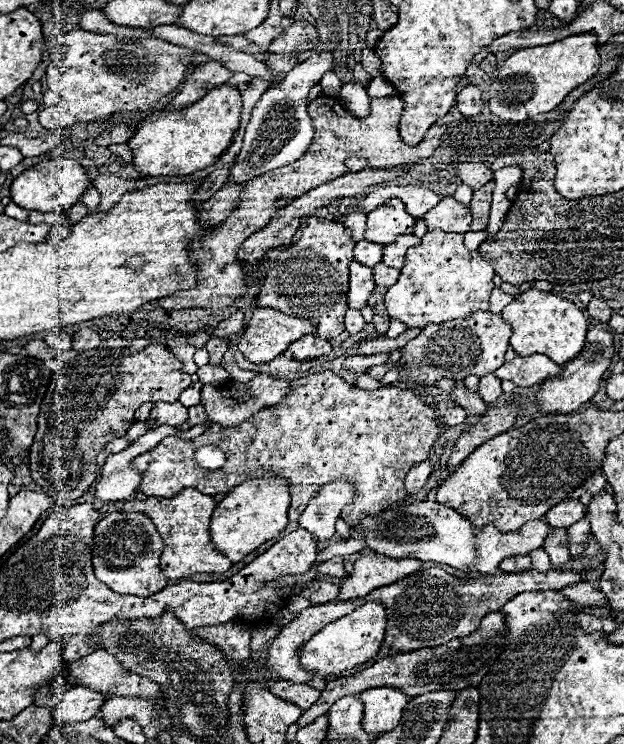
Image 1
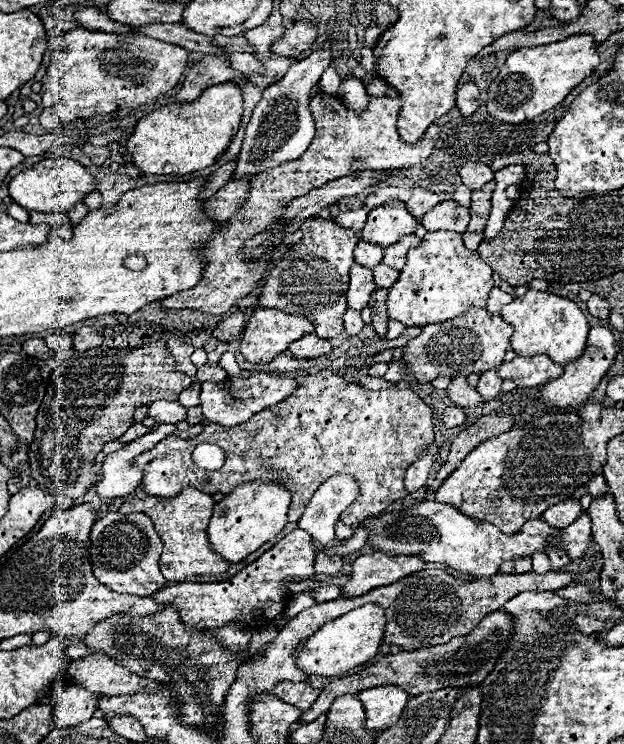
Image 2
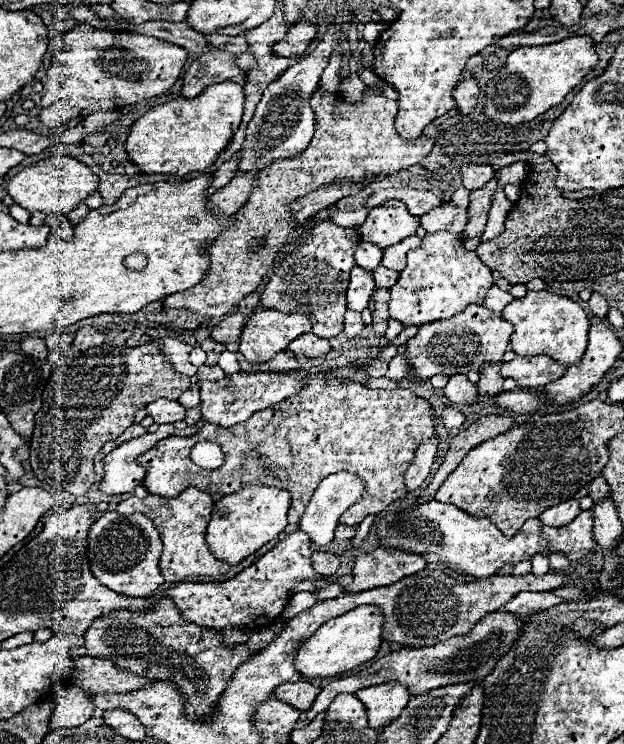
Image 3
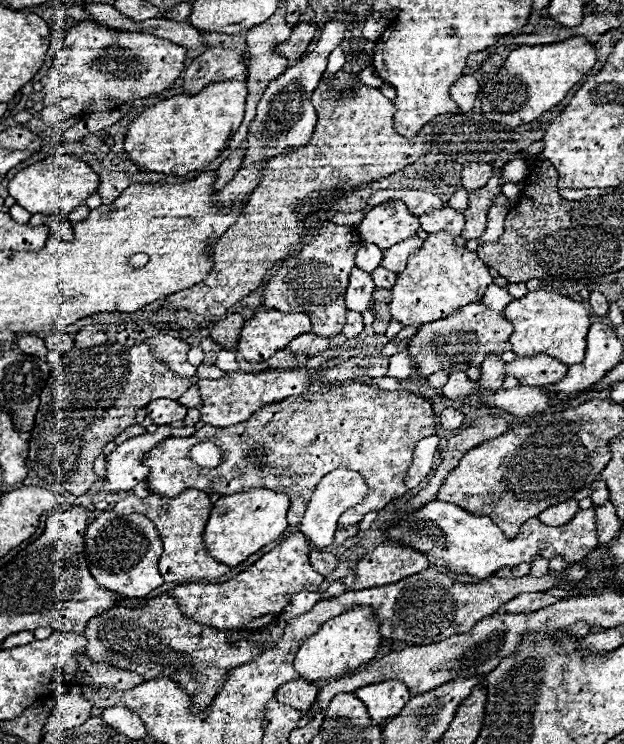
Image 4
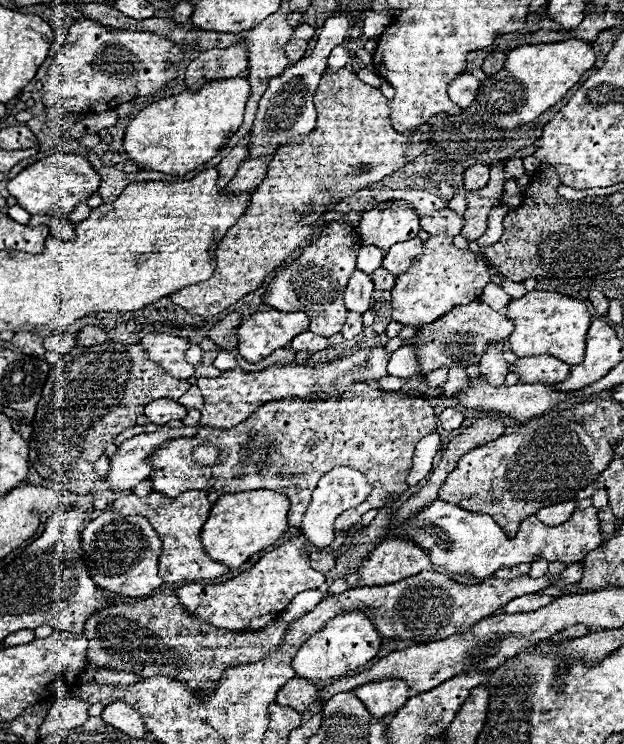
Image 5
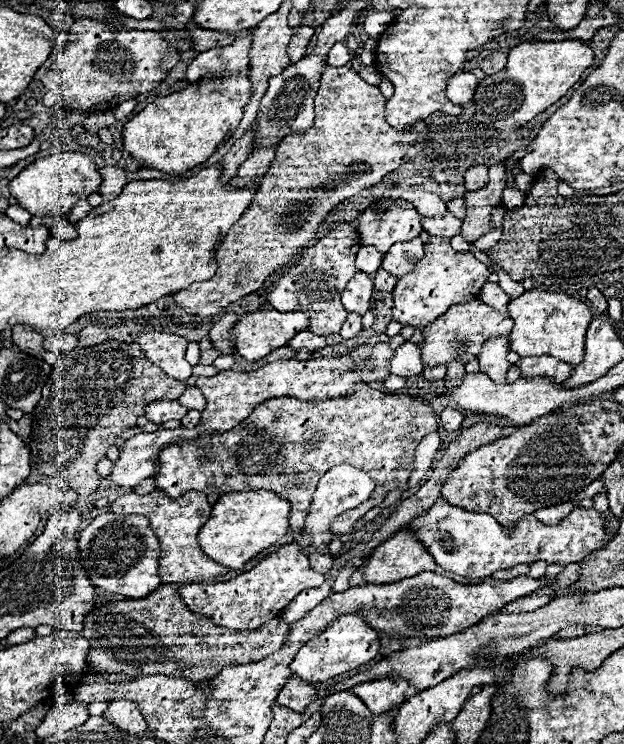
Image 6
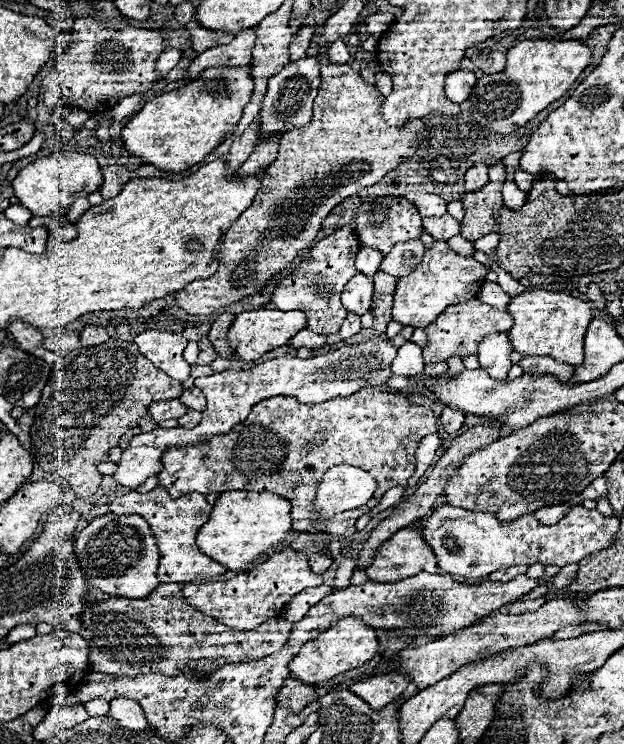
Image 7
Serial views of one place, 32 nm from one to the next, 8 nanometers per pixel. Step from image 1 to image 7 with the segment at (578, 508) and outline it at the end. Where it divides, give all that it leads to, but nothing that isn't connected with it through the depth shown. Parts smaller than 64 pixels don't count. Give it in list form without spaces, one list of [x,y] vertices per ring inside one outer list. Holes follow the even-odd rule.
[[[560,504],[560,506],[546,506],[534,512],[534,516],[542,522],[542,524],[558,524],[560,518],[564,518],[568,514],[568,508],[572,508],[572,504]]]

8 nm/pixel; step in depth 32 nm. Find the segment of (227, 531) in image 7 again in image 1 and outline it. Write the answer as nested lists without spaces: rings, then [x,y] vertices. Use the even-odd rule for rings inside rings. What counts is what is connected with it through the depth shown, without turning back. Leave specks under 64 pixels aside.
[[[256,478],[248,480],[228,492],[228,496],[214,508],[210,536],[216,550],[226,554],[232,562],[240,562],[260,544],[280,534],[288,524],[290,482],[286,478]]]

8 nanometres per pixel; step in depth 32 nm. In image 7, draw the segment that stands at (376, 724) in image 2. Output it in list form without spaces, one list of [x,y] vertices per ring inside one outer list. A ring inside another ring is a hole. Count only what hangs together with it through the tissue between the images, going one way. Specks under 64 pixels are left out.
[[[390,672],[390,674],[382,674],[382,676],[372,676],[368,680],[356,682],[350,686],[350,692],[358,694],[372,710],[380,710],[386,708],[388,704],[396,702],[396,700],[404,700],[404,690],[408,688],[410,680]]]

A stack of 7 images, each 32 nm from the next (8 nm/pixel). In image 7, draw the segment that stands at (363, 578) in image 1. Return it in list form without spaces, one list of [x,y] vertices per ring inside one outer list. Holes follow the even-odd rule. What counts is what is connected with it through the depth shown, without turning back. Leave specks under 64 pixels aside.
[[[406,526],[404,530],[398,530],[390,540],[386,540],[374,554],[372,564],[364,570],[368,574],[370,582],[398,582],[410,576],[416,576],[418,572],[432,572],[432,574],[440,574],[442,570],[438,568],[436,556],[432,554],[432,550],[428,548],[428,544],[422,540],[420,536],[420,528],[416,526]]]

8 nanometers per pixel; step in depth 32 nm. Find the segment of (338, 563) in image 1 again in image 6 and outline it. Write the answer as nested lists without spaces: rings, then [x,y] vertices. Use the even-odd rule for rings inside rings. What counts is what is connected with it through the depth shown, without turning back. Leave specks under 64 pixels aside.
[[[310,554],[310,566],[314,572],[326,574],[334,564],[334,556],[330,554]]]

